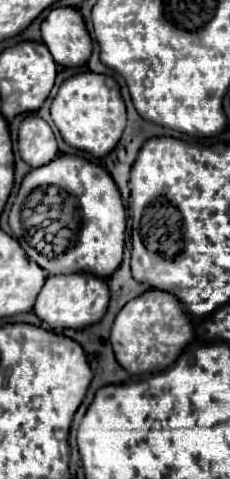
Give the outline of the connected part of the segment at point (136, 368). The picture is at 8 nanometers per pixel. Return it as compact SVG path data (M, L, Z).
M148 289L140 297L128 301L122 311L116 315L112 325L110 343L116 355L116 361L128 373L154 373L168 369L186 343L192 339L192 323L182 303L174 299L174 295L158 289Z

